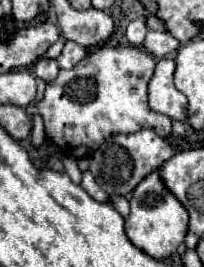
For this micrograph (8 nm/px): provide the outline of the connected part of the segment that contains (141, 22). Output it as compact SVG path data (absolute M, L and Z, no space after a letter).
M141 16L137 20L133 20L129 26L127 26L127 40L131 46L143 46L143 40L145 40L145 34L147 34L147 18Z

